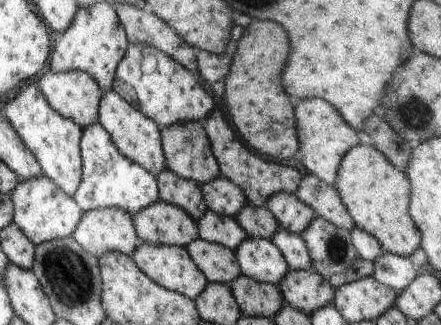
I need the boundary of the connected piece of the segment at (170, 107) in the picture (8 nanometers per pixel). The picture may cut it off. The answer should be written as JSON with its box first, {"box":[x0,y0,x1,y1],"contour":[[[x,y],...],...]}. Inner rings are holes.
{"box":[112,44,216,127],"contour":[[[129,44],[125,56],[123,56],[116,68],[112,89],[116,90],[117,94],[119,94],[123,100],[131,103],[131,106],[140,110],[145,116],[151,118],[151,120],[154,120],[159,127],[191,121],[204,122],[211,114],[211,111],[214,111],[216,108],[215,98],[205,91],[204,83],[197,74],[187,70],[187,67],[184,67],[174,58],[168,57],[162,50],[147,44]],[[148,54],[155,55],[157,59],[157,69],[151,72],[151,74],[145,74],[140,69],[143,58]]]}

